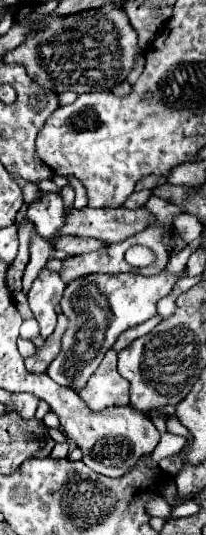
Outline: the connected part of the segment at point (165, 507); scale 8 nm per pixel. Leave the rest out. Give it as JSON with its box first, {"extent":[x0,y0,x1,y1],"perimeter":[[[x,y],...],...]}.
{"extent":[146,497,172,519],"perimeter":[[[156,497],[156,499],[150,499],[148,505],[146,505],[146,511],[154,517],[162,517],[162,519],[170,519],[170,513],[172,513],[172,505],[168,505],[168,501],[164,497]]]}

